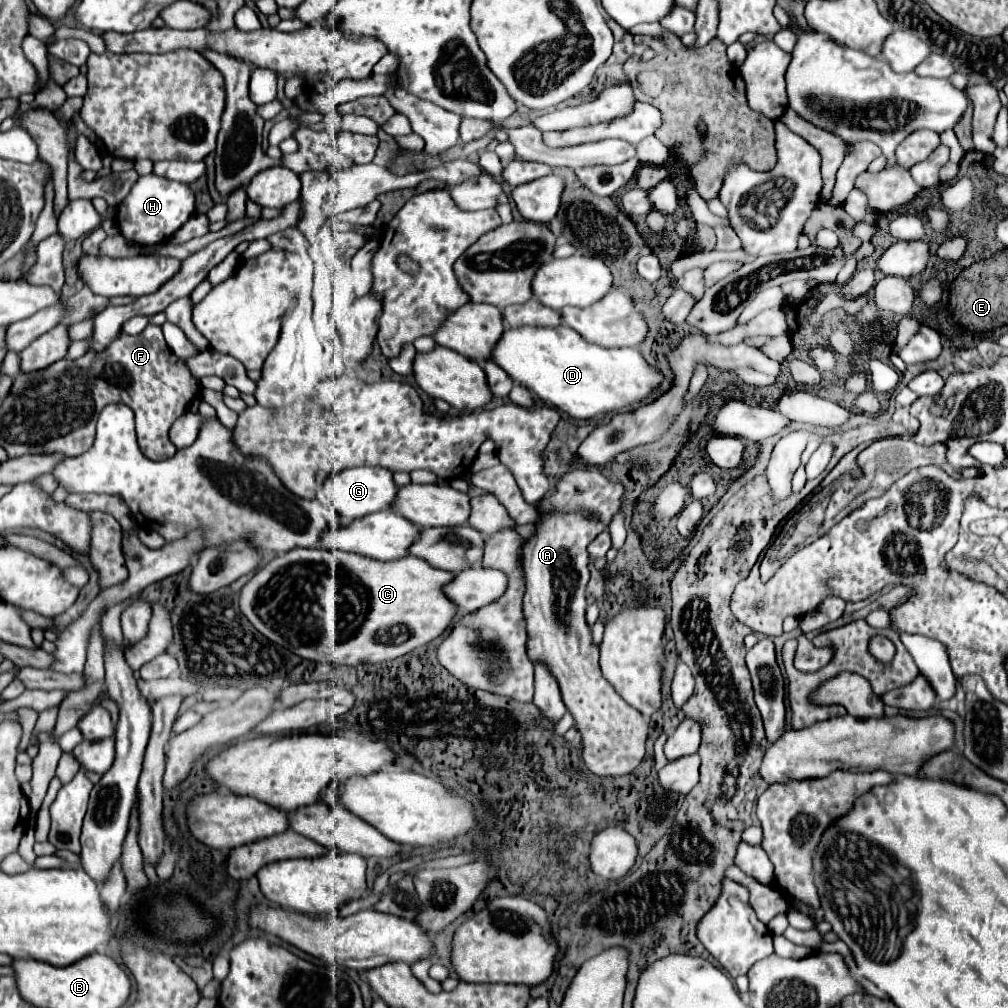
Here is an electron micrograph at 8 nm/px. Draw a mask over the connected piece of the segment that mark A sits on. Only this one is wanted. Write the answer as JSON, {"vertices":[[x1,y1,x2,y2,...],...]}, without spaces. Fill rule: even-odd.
{"vertices":[[576,466,562,474,554,486,554,492,540,500,538,514,540,520,536,524,534,534,522,546,522,568,526,578,526,594,524,594,524,618,528,628,528,656,530,660,544,660,562,690,562,698,566,708,572,712,576,728,582,732,584,744,584,762,590,772,596,776,624,776,630,774,640,760,644,758,644,742,648,734,648,724,644,716,626,704,622,696,604,680,598,666,598,648,592,644,592,632,586,624,586,584,590,578,588,570,588,552,586,546,608,528,612,516,620,510,622,484,612,482,598,468]]}

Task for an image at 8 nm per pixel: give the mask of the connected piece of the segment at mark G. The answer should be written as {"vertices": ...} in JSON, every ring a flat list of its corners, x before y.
{"vertices":[[360,466,360,468,348,468,338,474,332,474,324,484,324,494,332,502,334,510,342,516,342,520,352,522,362,516,390,508,398,496,398,484,394,482,392,472,386,468]]}

